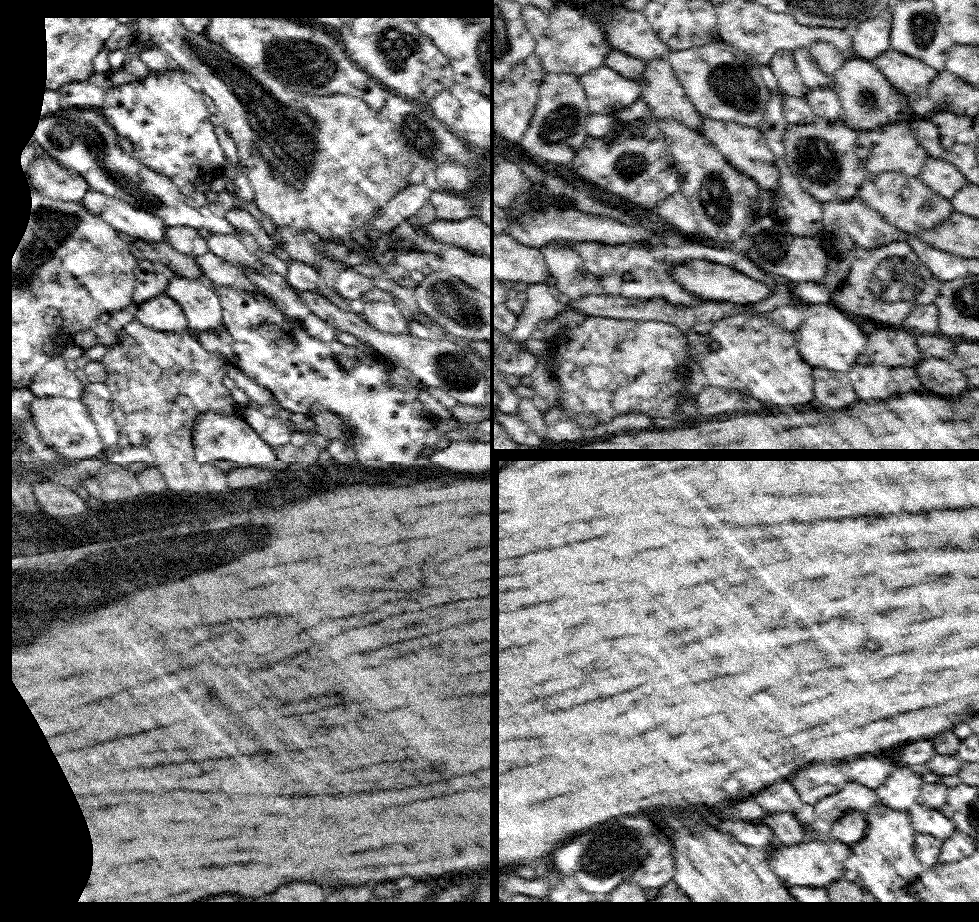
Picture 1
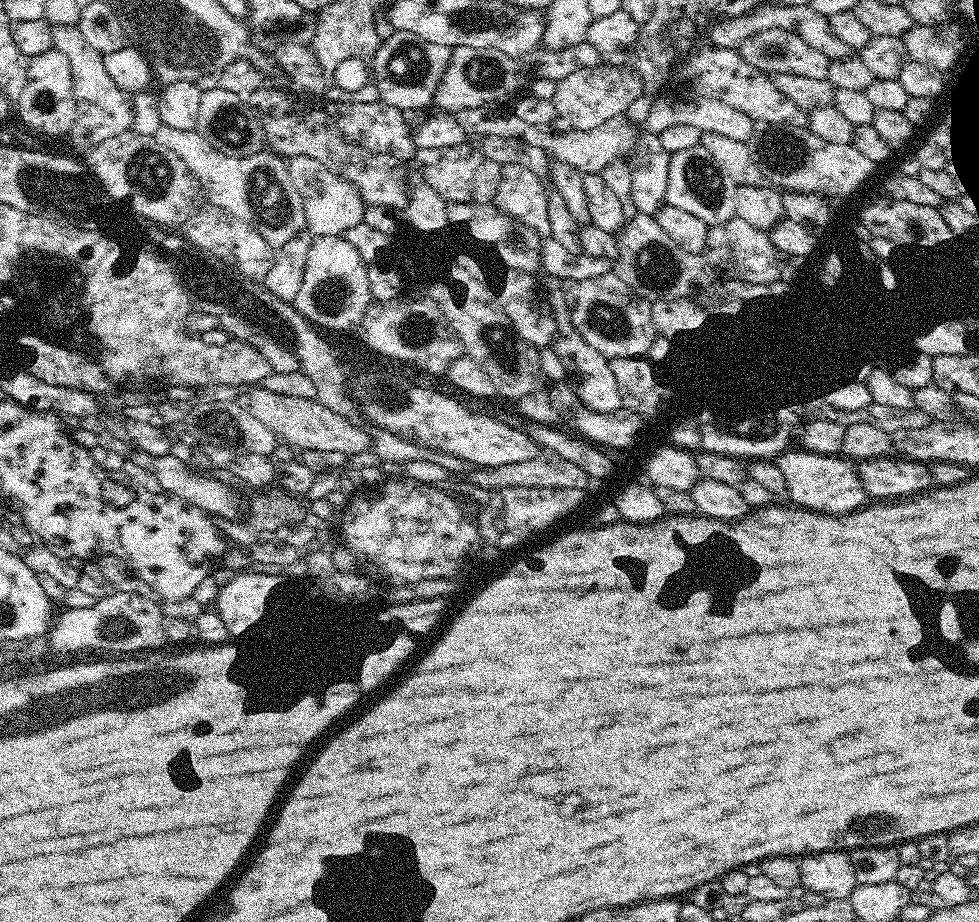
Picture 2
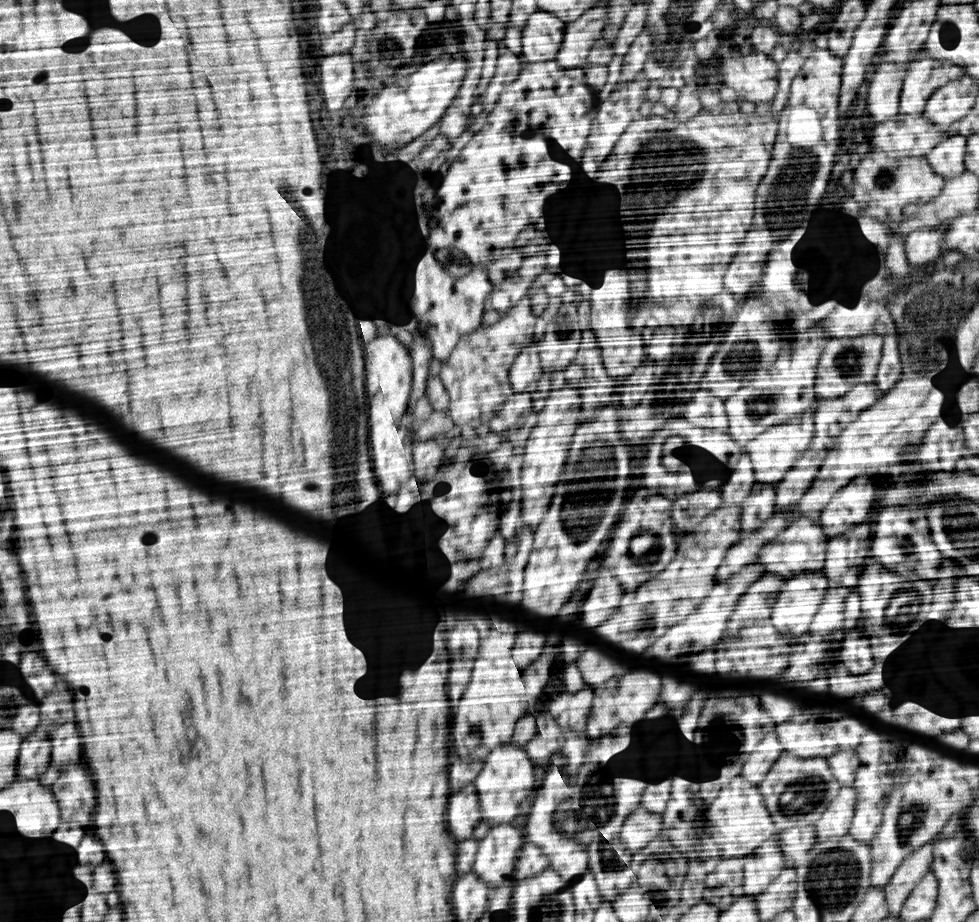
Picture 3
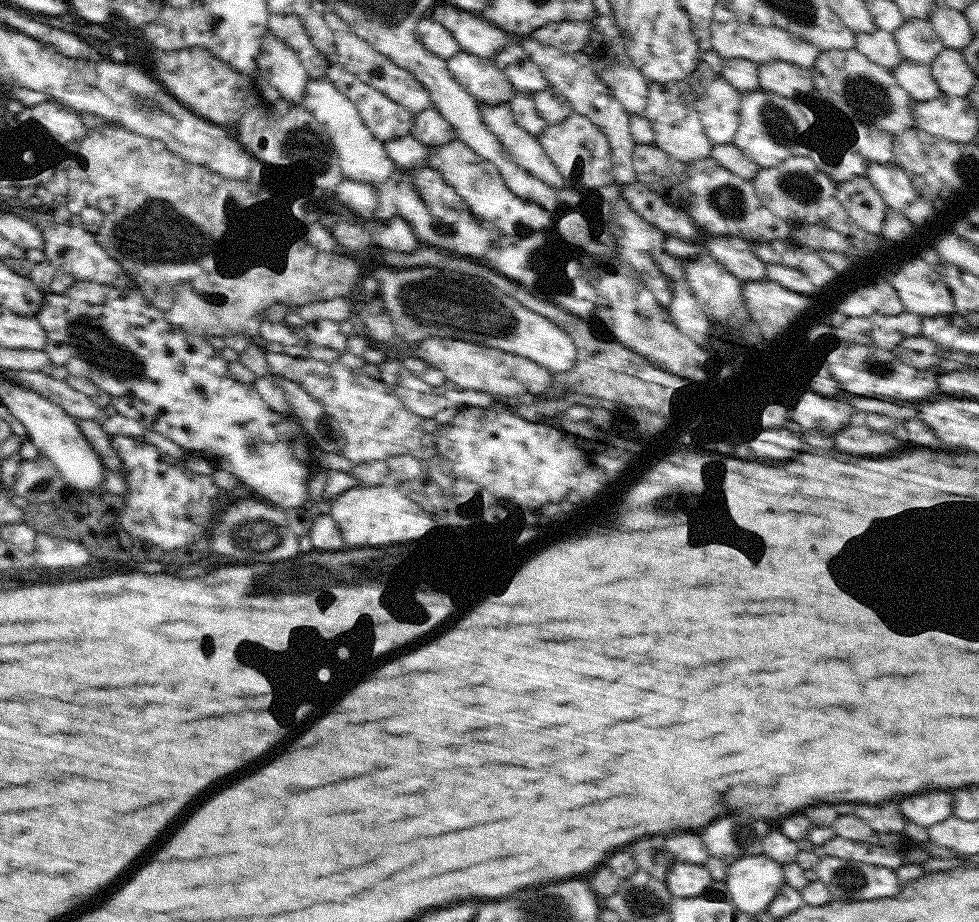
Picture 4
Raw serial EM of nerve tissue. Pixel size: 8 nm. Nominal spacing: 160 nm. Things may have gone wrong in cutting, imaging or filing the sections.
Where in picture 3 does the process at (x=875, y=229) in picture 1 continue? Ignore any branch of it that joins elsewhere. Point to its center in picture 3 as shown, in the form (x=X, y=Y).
(x=617, y=704)

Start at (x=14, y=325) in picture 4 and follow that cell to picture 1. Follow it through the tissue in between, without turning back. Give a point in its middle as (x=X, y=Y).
(x=165, y=314)

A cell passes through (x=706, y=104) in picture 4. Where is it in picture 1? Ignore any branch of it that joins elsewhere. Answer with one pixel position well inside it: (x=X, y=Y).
(x=873, y=38)

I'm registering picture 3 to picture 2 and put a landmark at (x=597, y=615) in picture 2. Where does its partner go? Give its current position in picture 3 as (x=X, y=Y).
(x=367, y=740)

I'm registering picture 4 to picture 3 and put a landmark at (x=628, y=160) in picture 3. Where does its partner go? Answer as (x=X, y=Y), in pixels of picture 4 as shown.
(x=152, y=258)

